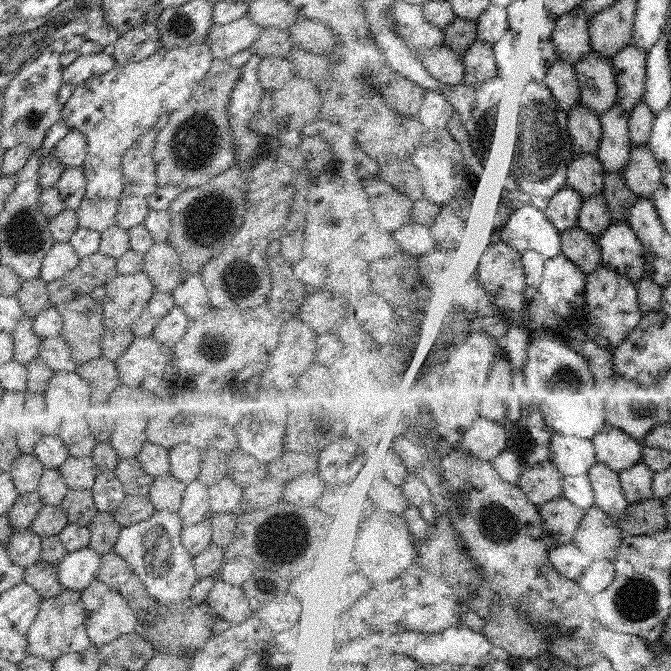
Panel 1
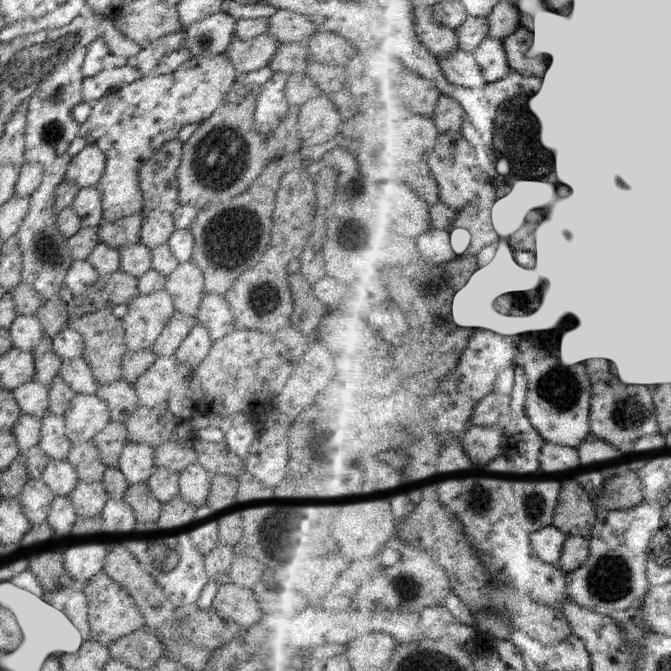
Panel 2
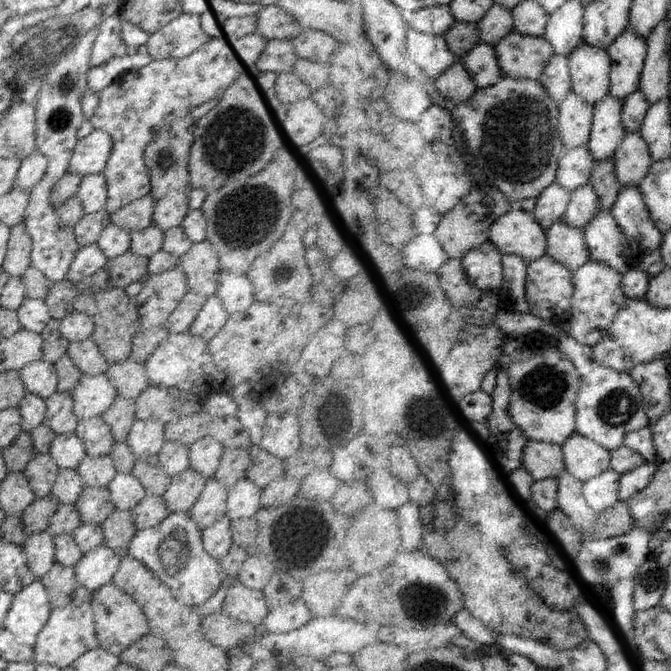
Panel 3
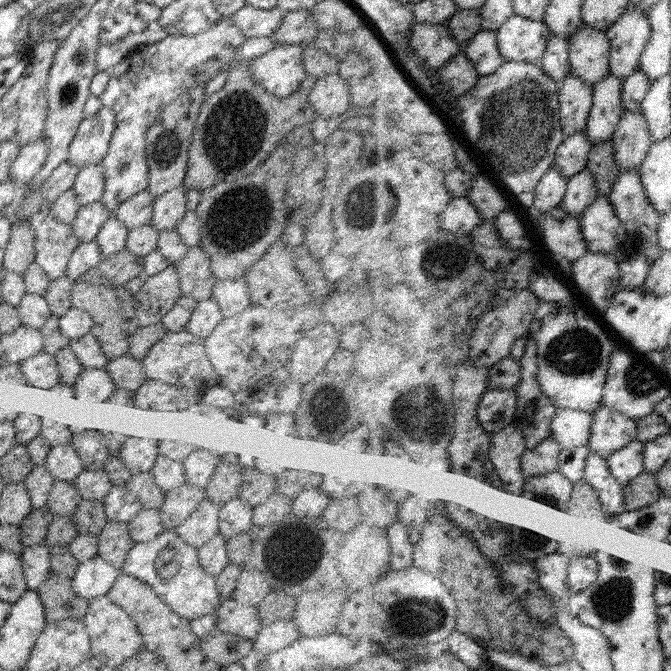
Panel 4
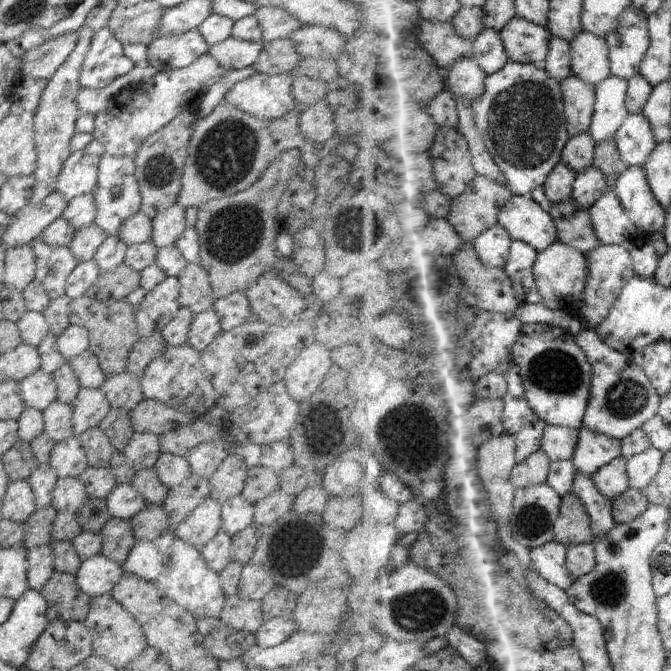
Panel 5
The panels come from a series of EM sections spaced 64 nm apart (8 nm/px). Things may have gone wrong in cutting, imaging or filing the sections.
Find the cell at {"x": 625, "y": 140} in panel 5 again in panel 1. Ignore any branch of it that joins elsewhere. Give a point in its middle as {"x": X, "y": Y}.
{"x": 646, "y": 176}

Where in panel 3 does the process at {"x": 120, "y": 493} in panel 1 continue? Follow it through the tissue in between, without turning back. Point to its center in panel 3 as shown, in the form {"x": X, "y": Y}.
{"x": 126, "y": 493}

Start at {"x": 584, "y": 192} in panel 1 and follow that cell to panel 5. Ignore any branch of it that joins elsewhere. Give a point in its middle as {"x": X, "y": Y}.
{"x": 581, "y": 154}

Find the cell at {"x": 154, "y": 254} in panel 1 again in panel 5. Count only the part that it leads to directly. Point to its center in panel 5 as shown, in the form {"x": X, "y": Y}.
{"x": 195, "y": 293}

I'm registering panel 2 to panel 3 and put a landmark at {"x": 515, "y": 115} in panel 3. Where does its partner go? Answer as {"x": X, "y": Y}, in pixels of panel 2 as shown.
{"x": 523, "y": 111}

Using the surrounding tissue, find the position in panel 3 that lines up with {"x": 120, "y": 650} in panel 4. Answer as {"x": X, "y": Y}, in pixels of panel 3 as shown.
{"x": 126, "y": 638}

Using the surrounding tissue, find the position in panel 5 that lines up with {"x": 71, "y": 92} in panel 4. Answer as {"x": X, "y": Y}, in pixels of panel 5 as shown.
{"x": 57, "y": 129}

